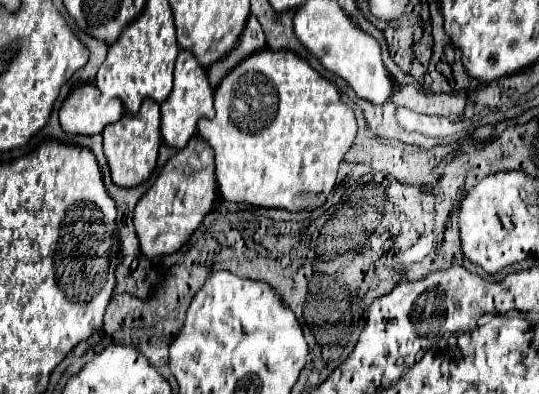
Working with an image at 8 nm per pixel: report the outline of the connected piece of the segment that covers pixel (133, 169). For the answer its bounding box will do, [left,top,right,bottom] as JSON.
[102,99,160,189]

